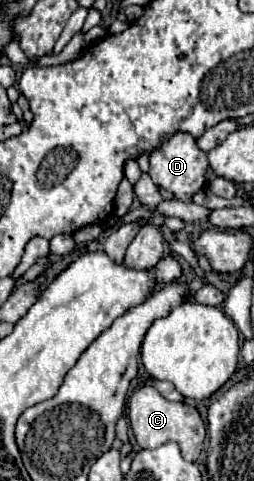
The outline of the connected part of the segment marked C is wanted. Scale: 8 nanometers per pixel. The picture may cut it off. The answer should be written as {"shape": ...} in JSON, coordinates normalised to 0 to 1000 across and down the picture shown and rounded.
{"shape":[[[575,800],[543,809],[512,834],[504,834],[504,871],[535,909],[535,921],[559,933],[614,933],[661,917],[685,917],[709,925],[717,950],[732,958],[772,958],[787,950],[803,913],[811,913],[811,884],[772,854],[772,846],[748,846],[732,838],[677,838],[646,830],[598,800]]]}

